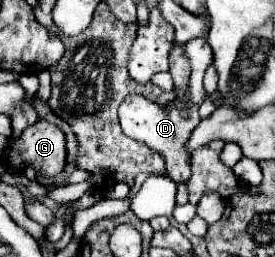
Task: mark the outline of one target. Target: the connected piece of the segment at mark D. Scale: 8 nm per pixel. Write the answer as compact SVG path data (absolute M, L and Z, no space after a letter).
M193 40L193 42L185 42L185 56L191 62L191 82L189 82L189 94L187 100L175 98L167 108L149 102L145 96L129 96L125 98L125 102L119 106L119 120L121 120L121 128L129 138L137 138L139 142L149 144L153 150L157 150L159 154L165 156L165 164L167 164L167 172L171 176L173 182L177 184L185 184L191 178L191 166L189 166L189 154L185 154L185 142L191 134L191 130L197 126L199 118L199 104L203 102L203 98L207 96L207 92L203 90L203 74L207 70L207 66L211 66L211 48L207 46L207 40Z

